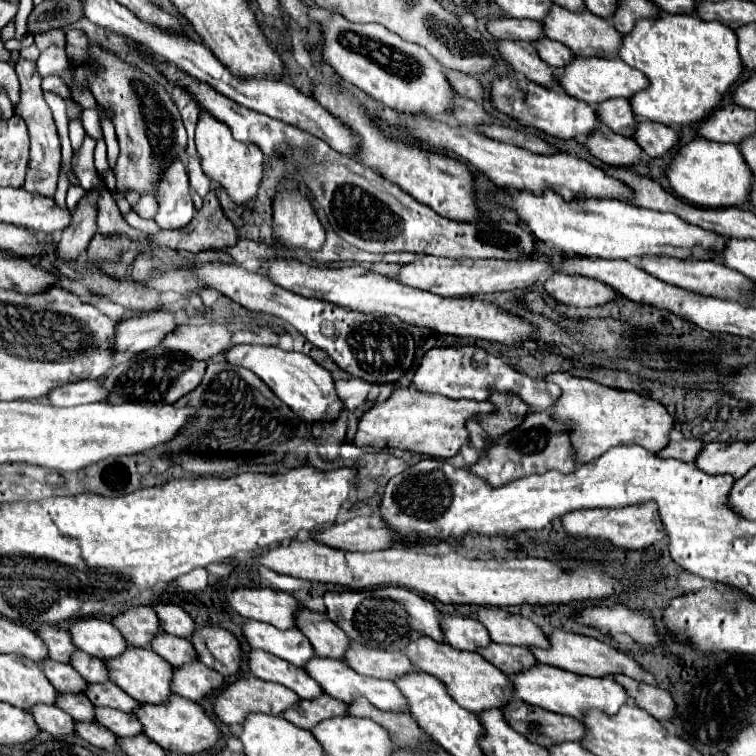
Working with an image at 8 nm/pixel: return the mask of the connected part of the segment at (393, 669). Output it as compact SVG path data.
M351 642L347 654L345 654L347 666L351 666L355 672L381 678L381 680L397 680L397 676L403 676L405 672L413 672L413 662L401 654L401 652L387 652L387 650L373 650L365 648L363 644Z

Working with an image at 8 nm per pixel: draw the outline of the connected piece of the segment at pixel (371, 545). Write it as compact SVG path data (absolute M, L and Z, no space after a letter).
M357 516L345 520L343 524L333 524L331 528L311 534L313 540L337 548L337 550L355 550L355 552L371 552L391 548L391 532L379 516Z

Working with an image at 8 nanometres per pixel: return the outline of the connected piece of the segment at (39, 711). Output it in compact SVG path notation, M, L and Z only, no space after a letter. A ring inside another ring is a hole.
M37 704L29 710L33 716L35 716L35 722L39 724L41 730L61 738L61 736L71 736L71 734L77 734L73 724L77 724L73 720L73 716L69 716L67 712L63 712L61 708L57 706L45 706L45 704Z

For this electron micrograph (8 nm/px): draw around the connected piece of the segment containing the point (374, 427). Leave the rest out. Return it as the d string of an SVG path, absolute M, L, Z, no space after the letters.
M397 388L385 402L375 402L359 420L355 438L347 438L345 442L371 452L369 446L379 448L405 448L417 454L427 454L431 458L451 458L455 456L463 444L469 442L469 432L465 422L475 414L491 412L493 404L475 402L475 400L453 400L447 396L425 394L413 388Z

